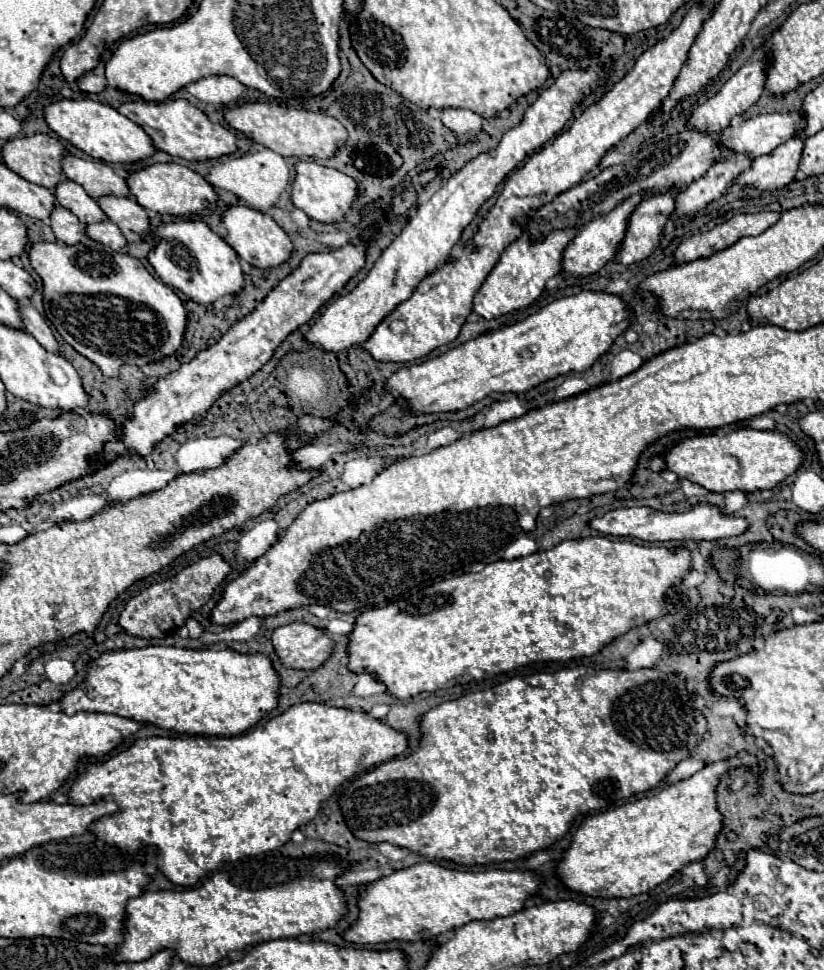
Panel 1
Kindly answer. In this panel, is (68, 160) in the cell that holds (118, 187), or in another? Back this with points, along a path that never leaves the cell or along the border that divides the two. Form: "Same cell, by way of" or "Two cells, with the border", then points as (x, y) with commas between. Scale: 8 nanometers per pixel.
Same cell, by way of (96, 176)

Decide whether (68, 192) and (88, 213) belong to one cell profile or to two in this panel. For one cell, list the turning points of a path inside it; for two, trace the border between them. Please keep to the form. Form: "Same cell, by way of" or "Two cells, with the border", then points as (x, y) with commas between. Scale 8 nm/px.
Same cell, by way of (82, 201)

